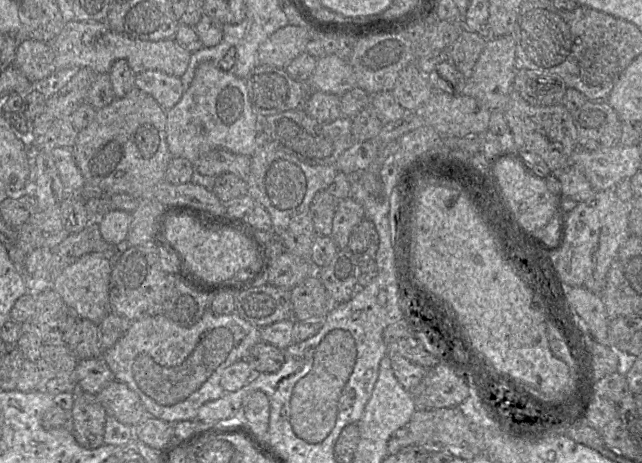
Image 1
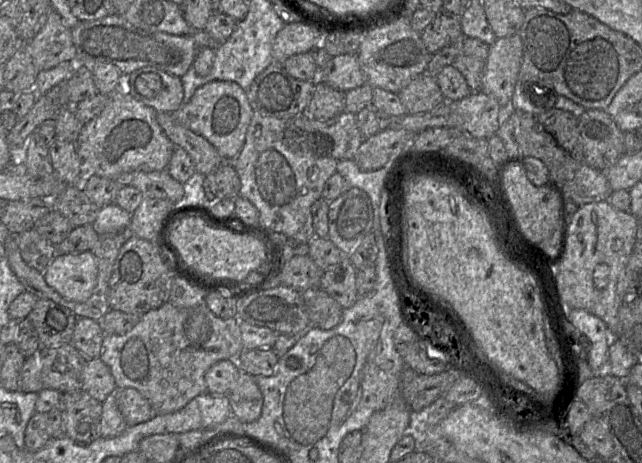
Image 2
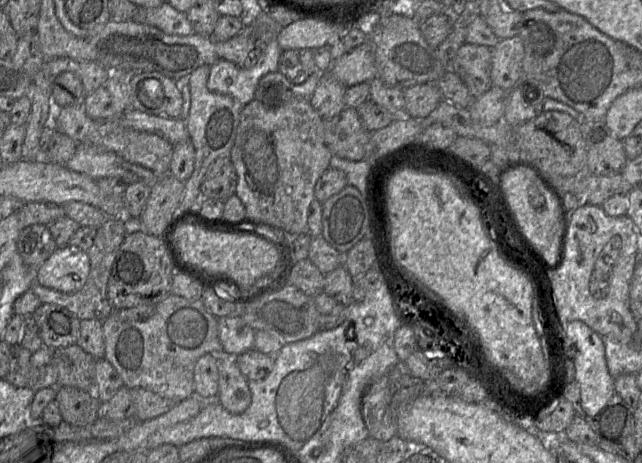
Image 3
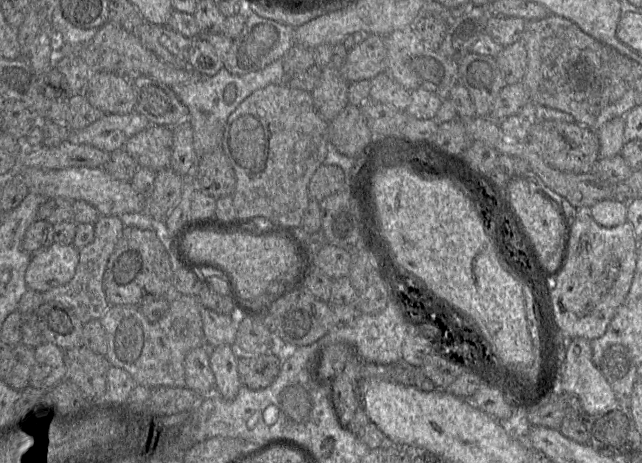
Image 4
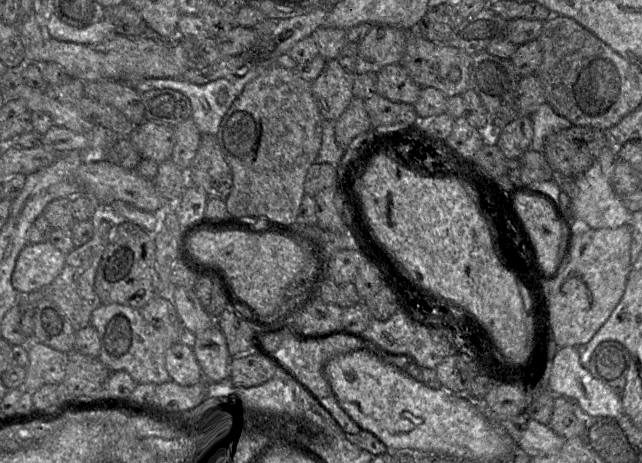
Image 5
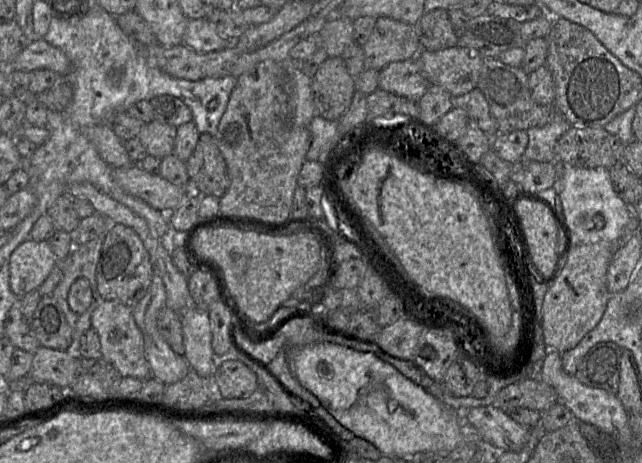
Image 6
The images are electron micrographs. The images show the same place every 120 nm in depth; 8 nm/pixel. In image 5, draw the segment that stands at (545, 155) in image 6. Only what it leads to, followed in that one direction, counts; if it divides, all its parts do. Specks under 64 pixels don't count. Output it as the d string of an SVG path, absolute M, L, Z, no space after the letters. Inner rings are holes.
M548 103L542 104L536 112L531 115L533 138L530 149L543 152L545 139L564 129L572 126L566 118L558 115Z

